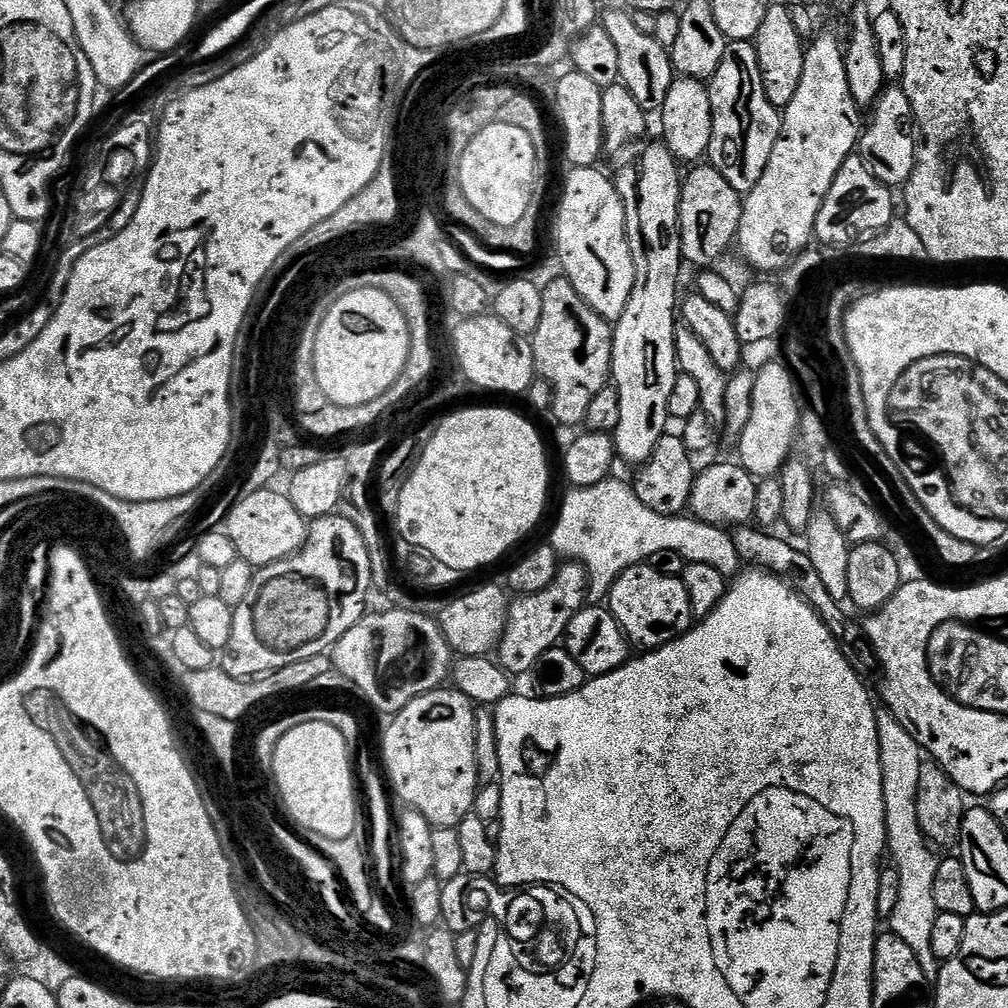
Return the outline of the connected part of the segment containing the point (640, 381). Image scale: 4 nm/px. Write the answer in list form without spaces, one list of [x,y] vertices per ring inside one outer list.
[[[645,143],[644,149],[640,152],[640,157],[633,164],[628,164],[621,170],[617,176],[614,176],[614,183],[618,194],[622,198],[622,206],[624,207],[624,225],[626,226],[626,234],[628,235],[628,245],[630,246],[630,254],[634,258],[634,290],[630,290],[630,302],[626,302],[626,310],[622,310],[622,318],[615,321],[612,329],[612,374],[611,383],[618,390],[618,426],[614,433],[615,455],[625,460],[631,466],[639,466],[646,463],[650,458],[650,454],[654,454],[654,446],[658,446],[658,442],[669,431],[670,417],[668,415],[668,403],[670,402],[670,393],[674,390],[674,382],[678,375],[678,365],[676,362],[676,330],[678,327],[678,296],[676,300],[676,287],[680,284],[680,264],[684,260],[684,251],[682,250],[682,242],[680,241],[680,185],[682,183],[682,172],[679,172],[678,161],[663,143],[656,144]]]

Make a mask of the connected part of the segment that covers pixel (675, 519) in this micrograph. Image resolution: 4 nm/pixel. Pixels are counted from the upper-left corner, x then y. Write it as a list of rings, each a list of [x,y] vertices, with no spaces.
[[[609,478],[594,486],[573,487],[569,492],[569,496],[560,504],[560,513],[556,516],[550,543],[552,549],[565,561],[581,564],[588,571],[589,601],[603,601],[612,584],[627,568],[651,561],[652,556],[662,550],[674,550],[674,554],[682,554],[682,558],[688,564],[714,566],[714,570],[718,570],[718,574],[722,574],[725,578],[735,577],[741,571],[742,561],[732,541],[731,531],[725,530],[718,524],[707,524],[688,514],[679,516],[658,514],[640,501],[635,487],[629,481],[627,484],[624,480]]]

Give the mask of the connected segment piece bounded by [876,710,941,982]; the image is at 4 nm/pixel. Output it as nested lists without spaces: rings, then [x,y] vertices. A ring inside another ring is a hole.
[[[877,711],[876,721],[888,835],[886,852],[889,857],[892,855],[892,860],[896,863],[896,880],[900,883],[896,888],[896,905],[892,908],[890,931],[898,934],[898,938],[902,938],[902,942],[906,942],[906,946],[914,950],[914,958],[918,958],[918,966],[922,966],[924,977],[932,982],[940,972],[941,965],[941,961],[934,958],[934,950],[930,946],[930,934],[934,930],[934,918],[937,914],[934,906],[934,874],[938,871],[940,860],[918,826],[918,774],[925,761],[918,742],[914,742],[906,726],[902,726],[902,722],[898,722],[892,712]]]

